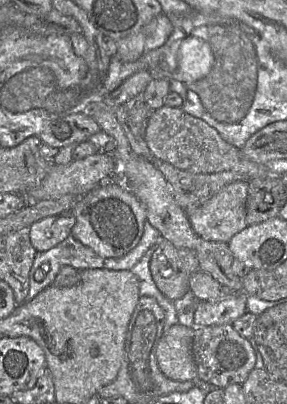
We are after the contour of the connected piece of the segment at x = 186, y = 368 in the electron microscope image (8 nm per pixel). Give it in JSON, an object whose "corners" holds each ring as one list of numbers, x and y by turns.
{"corners":[[175,324,162,332,156,349,161,372,174,381,198,380,197,366,192,353,193,328]]}

